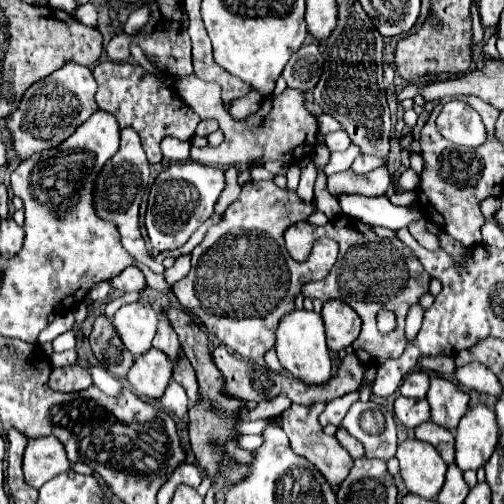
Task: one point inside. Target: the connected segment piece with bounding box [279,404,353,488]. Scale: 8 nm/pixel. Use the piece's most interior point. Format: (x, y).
(300, 423)

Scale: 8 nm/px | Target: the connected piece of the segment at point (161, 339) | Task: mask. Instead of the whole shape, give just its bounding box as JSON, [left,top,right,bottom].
[153,312,181,366]

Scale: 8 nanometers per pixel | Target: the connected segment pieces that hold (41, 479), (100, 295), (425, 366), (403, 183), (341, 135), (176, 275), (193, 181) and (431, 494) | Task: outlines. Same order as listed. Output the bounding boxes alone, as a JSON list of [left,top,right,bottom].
[[23,436,69,488],[87,282,111,302],[419,356,455,376],[399,168,419,190],[325,130,351,150],[165,256,191,284],[145,162,225,252],[397,440,447,498]]

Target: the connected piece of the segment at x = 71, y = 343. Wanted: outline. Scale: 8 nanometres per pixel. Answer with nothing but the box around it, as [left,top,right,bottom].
[53,332,75,352]

